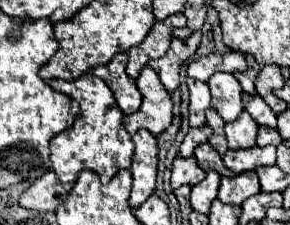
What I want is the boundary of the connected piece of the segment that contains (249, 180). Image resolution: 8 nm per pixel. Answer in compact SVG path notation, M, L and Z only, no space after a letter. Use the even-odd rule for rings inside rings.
M243 172L235 178L221 178L219 186L219 200L223 204L237 204L241 206L249 196L255 196L261 190L257 180L257 172Z

